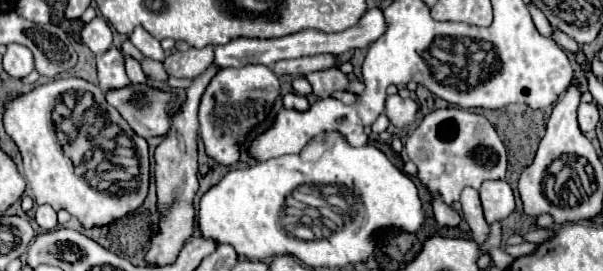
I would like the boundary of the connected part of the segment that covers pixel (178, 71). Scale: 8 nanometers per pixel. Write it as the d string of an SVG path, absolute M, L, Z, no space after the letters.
M205 46L203 50L189 48L175 62L171 62L171 58L167 58L163 64L165 64L167 72L175 78L197 78L213 64L213 46Z

